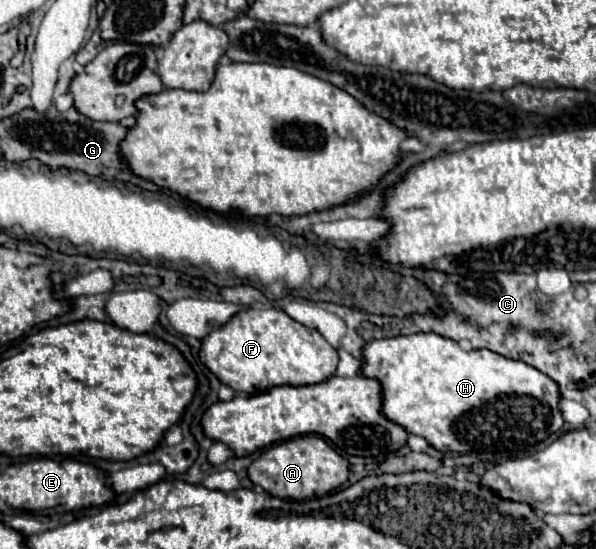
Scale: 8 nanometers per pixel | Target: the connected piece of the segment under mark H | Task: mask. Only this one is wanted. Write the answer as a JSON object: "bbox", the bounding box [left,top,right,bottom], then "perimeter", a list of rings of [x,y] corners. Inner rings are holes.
{"bbox":[360,334,564,454],"perimeter":[[[410,334],[410,336],[398,336],[398,338],[382,338],[382,340],[372,340],[368,344],[362,346],[362,366],[360,366],[362,374],[366,378],[374,378],[380,382],[382,386],[382,416],[390,418],[390,422],[398,422],[398,426],[402,426],[406,432],[422,436],[428,440],[430,446],[434,446],[438,452],[446,454],[446,452],[498,452],[498,454],[522,454],[528,448],[544,442],[550,434],[554,434],[556,430],[560,430],[564,426],[564,418],[560,414],[558,408],[558,384],[542,374],[540,370],[536,370],[534,366],[522,362],[522,360],[512,360],[506,358],[502,354],[494,354],[492,350],[462,350],[458,346],[458,342],[450,340],[450,338],[442,338],[438,334]]]}

